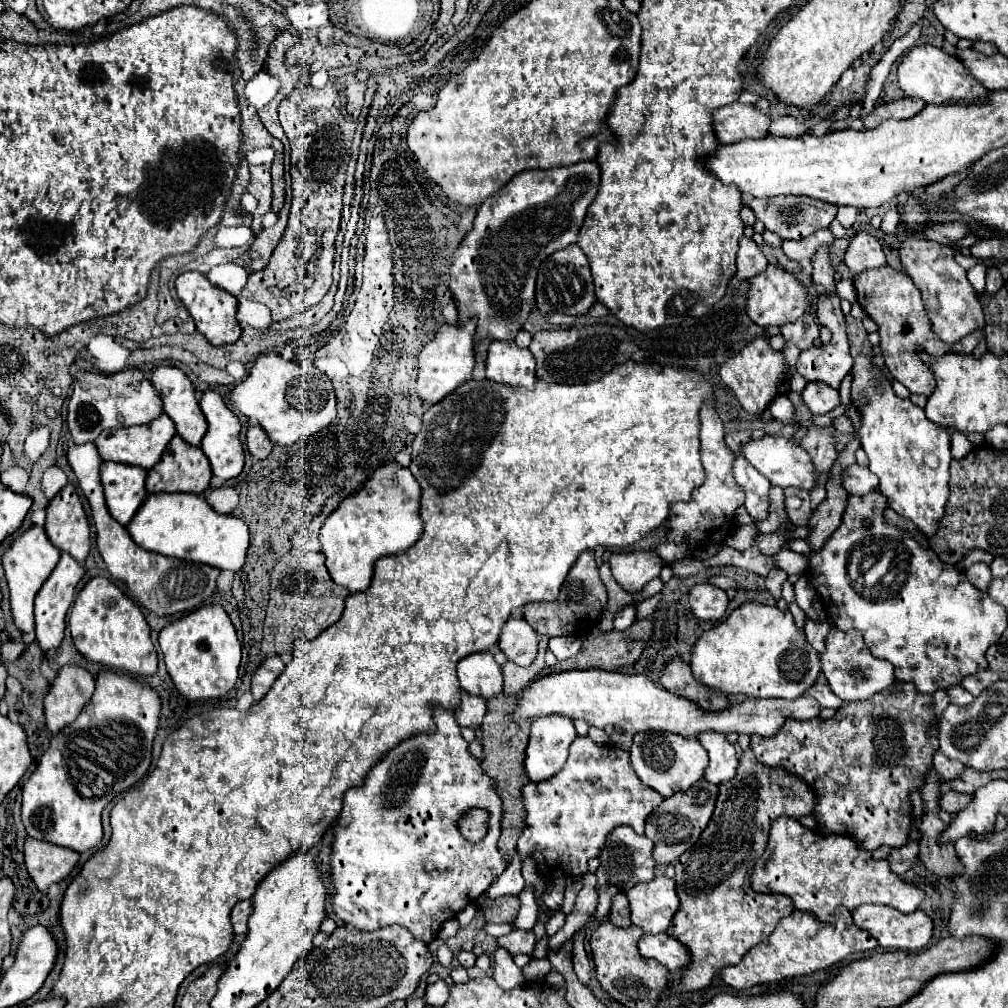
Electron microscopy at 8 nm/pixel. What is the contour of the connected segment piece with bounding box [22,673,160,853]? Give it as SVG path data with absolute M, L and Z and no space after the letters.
M100 673L96 677L96 691L92 701L82 709L78 719L66 729L56 733L50 741L48 751L42 755L36 771L22 787L22 823L30 837L48 841L60 847L74 849L78 853L98 849L104 839L102 811L122 791L138 783L152 759L152 741L158 729L160 699L148 685L124 677L118 673Z

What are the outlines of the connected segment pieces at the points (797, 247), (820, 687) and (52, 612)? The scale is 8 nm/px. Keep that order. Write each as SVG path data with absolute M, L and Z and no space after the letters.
M822 229L818 233L812 233L810 237L804 237L802 241L790 241L790 239L782 241L782 251L794 261L804 261L804 259L810 259L820 245L832 243L832 241L834 241L834 235L828 229Z
M818 677L818 681L810 687L810 691L808 691L818 703L820 703L820 707L832 707L832 709L838 709L840 705L842 705L842 701L834 695L834 693L830 693L830 687L826 687L826 677Z
M62 553L56 569L50 573L46 583L42 585L40 593L36 595L36 607L34 607L34 617L36 617L36 641L40 643L42 651L48 651L52 647L58 647L62 637L64 637L64 627L66 627L66 613L70 605L74 603L74 593L78 583L84 577L84 567L74 561L68 553Z

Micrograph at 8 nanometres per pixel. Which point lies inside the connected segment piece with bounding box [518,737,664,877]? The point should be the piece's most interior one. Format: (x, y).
(569, 815)

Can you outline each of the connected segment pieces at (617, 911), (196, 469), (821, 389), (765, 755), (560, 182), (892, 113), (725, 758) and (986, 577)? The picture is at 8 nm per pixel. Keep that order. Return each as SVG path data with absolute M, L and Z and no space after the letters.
M616 893L614 895L608 921L612 921L618 927L628 927L630 925L630 903L626 899L626 893Z
M174 437L160 463L154 465L150 471L148 471L148 477L146 477L146 489L148 493L194 493L194 495L200 495L208 489L210 485L210 479L212 479L212 469L210 469L210 461L206 459L206 455L202 453L200 447L194 447L194 445L188 445L186 441L182 441L182 437Z
M810 381L802 391L802 397L814 415L834 411L842 403L840 391L830 389L830 385L822 385L822 381Z
M910 683L902 689L880 693L880 713L864 717L846 717L834 715L830 719L814 717L810 721L786 721L782 729L774 737L758 737L750 739L750 749L756 759L764 765L780 765L786 771L798 775L808 785L812 785L818 805L814 809L814 817L822 825L822 833L848 833L858 839L864 849L874 851L880 845L898 847L908 841L910 831L910 799L908 795L922 785L924 773L932 765L934 749L926 739L928 727L934 723L932 695L918 693Z
M580 161L570 167L556 167L556 169L528 169L526 173L518 173L506 189L488 197L476 211L476 219L472 231L464 237L452 257L450 267L450 291L458 301L460 317L458 321L466 321L472 315L478 317L476 329L476 343L480 337L492 339L514 339L516 333L528 319L528 313L536 307L534 305L534 289L536 289L536 275L540 263L558 249L564 249L570 243L576 243L576 235L582 227L586 217L588 205L594 201L600 185L600 169L596 161Z
M910 97L876 105L876 107L872 109L872 113L868 113L868 115L864 117L864 127L866 127L866 129L874 129L874 127L878 127L882 121L886 121L886 119L910 119L910 117L914 117L918 111L922 111L924 105L926 105L926 103L924 103L922 99L910 99Z
M704 731L698 735L698 741L708 751L708 759L710 759L704 779L710 783L716 783L716 785L732 779L736 775L738 759L736 759L734 747L726 739L726 735L720 735L714 731Z
M974 563L974 565L970 565L970 567L966 569L966 579L968 579L976 589L986 591L988 585L990 585L990 581L992 581L994 577L992 577L992 571L990 571L990 567L988 567L986 563Z

